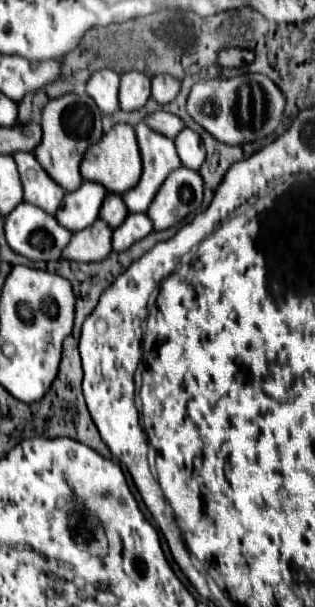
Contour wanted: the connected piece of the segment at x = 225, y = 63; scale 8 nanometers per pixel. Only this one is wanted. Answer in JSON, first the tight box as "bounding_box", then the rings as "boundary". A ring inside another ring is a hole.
{"bounding_box":[219,48,255,68],"boundary":[[[229,48],[219,54],[219,66],[223,68],[241,68],[245,64],[251,64],[255,60],[253,50],[241,50],[241,48]]]}

